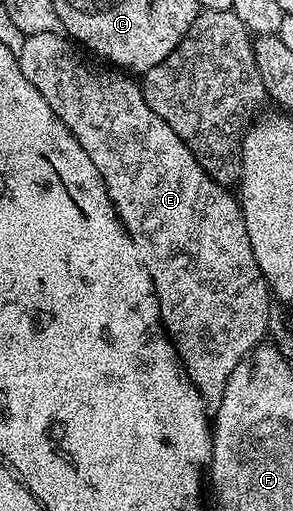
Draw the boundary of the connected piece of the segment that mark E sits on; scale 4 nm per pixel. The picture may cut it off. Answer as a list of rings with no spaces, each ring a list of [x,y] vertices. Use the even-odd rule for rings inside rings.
[[[59,31],[24,36],[22,42],[24,45],[18,48],[22,74],[26,74],[26,78],[34,86],[34,90],[38,90],[38,94],[42,94],[42,98],[46,98],[50,110],[54,110],[54,114],[68,127],[70,134],[74,134],[74,138],[78,138],[78,146],[82,146],[82,150],[86,150],[86,154],[90,154],[90,162],[94,162],[94,166],[98,168],[98,174],[104,179],[108,196],[116,207],[116,213],[120,215],[120,221],[124,223],[129,238],[134,242],[134,250],[138,254],[142,266],[150,274],[156,297],[160,303],[160,322],[164,325],[168,339],[175,346],[176,353],[180,356],[180,362],[188,372],[188,377],[192,379],[192,384],[200,391],[205,401],[219,401],[220,396],[226,390],[226,382],[234,374],[234,370],[241,367],[260,347],[262,341],[267,337],[264,335],[268,332],[270,289],[268,283],[260,275],[258,262],[254,258],[254,250],[250,250],[250,234],[246,234],[246,218],[240,209],[239,199],[233,193],[231,196],[228,193],[231,191],[225,185],[210,178],[210,174],[206,174],[206,170],[200,165],[198,158],[194,158],[190,146],[186,146],[186,142],[182,142],[182,138],[178,138],[178,134],[174,134],[174,130],[170,130],[170,126],[166,126],[166,122],[162,118],[158,118],[158,114],[154,114],[154,110],[150,110],[144,97],[143,87],[137,81],[135,84],[132,81],[135,79],[131,75],[89,58],[67,35],[61,34]]]

